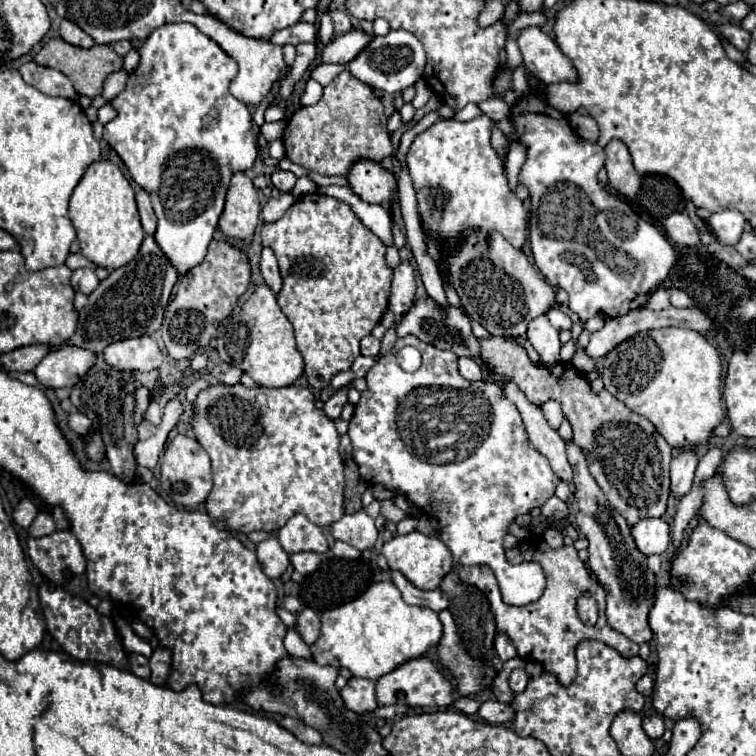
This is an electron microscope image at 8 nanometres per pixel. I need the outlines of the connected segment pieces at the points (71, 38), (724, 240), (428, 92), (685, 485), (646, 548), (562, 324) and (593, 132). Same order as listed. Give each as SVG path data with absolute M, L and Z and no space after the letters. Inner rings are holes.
M62 20L60 38L66 40L68 44L80 46L80 48L92 48L94 46L94 40L84 30L80 30L76 24L72 24L70 20Z
M722 210L710 216L708 228L714 234L714 238L724 246L736 246L742 232L746 230L748 222L742 212L738 210Z
M420 79L414 88L416 88L416 98L412 100L412 106L418 110L418 108L422 108L429 101L433 95L433 90L426 84L424 79Z
M682 448L672 458L670 480L672 480L672 492L676 496L686 496L692 490L692 480L698 462L700 462L700 452L694 448Z
M644 518L632 528L632 538L644 556L664 554L670 546L670 526L662 518Z
M550 310L550 312L548 312L548 320L550 320L550 324L552 324L554 328L558 328L558 330L570 330L570 326L572 326L572 320L570 320L564 312Z
M574 112L574 114L568 116L568 120L582 138L586 138L590 142L598 140L598 124L590 116L580 116L578 112Z

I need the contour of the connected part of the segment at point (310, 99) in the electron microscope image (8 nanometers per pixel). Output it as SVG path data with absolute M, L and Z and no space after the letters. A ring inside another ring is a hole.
M308 80L306 84L306 90L300 98L300 104L316 104L320 98L322 98L322 92L324 92L324 86L316 80Z

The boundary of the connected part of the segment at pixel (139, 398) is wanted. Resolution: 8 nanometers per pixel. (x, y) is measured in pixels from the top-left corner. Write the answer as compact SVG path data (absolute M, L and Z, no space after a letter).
M136 386L136 392L134 392L134 426L138 426L142 420L144 420L144 414L150 406L150 392L146 386Z

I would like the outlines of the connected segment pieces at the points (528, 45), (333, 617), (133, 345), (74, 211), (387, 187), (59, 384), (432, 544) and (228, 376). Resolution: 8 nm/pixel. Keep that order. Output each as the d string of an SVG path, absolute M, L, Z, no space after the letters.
M540 28L520 30L516 42L524 58L524 68L544 84L576 80L576 70L568 56Z
M392 582L372 584L360 598L320 614L320 636L310 646L312 660L320 666L348 668L352 676L378 680L408 658L426 654L442 638L438 614L430 608L410 606Z
M140 336L110 344L104 350L104 360L116 370L150 372L160 368L162 352L150 336Z
M94 162L86 170L72 192L69 215L76 228L80 252L96 266L108 270L126 266L136 256L144 240L144 230L134 202L134 190L122 170L112 162Z
M360 158L360 160L356 160L350 166L346 178L348 178L348 184L350 184L352 192L358 198L362 198L364 202L368 202L368 204L380 204L382 208L392 210L392 212L398 210L398 182L396 182L396 176L394 176L392 170L386 170L380 162Z
M64 346L50 352L34 370L36 378L48 388L68 388L78 382L80 376L88 372L96 356L90 350L80 350L76 346Z
M416 530L410 532L410 534L406 534L406 536L396 534L390 542L384 544L382 554L386 556L388 566L392 570L400 570L420 590L436 590L438 584L442 582L442 578L454 568L452 552L448 550L448 546L442 540L438 540L438 538L422 536Z
M218 364L218 366L214 366L214 368L210 370L210 374L212 374L216 380L224 382L224 384L238 384L244 372L242 372L240 368L236 368L236 366L232 366L232 364Z

